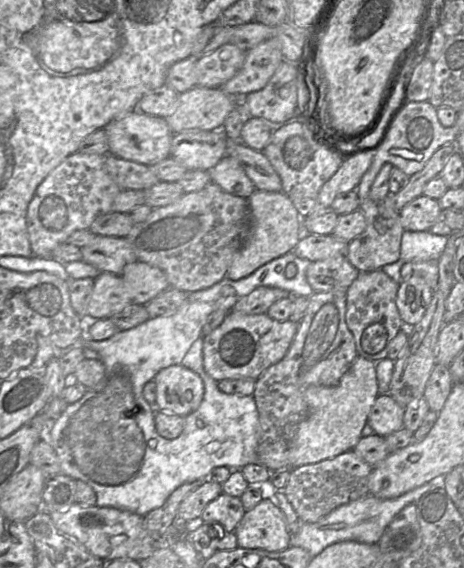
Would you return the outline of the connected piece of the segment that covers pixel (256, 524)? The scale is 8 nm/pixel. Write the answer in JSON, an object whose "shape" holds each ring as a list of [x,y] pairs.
{"shape":[[[268,493],[255,507],[245,511],[234,534],[238,546],[245,549],[278,552],[290,546],[291,533],[288,525]]]}

